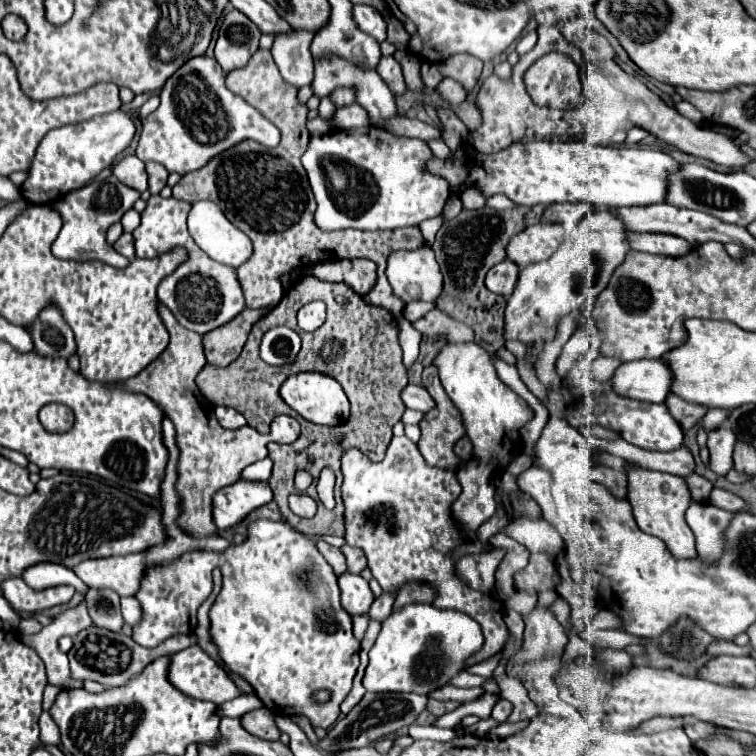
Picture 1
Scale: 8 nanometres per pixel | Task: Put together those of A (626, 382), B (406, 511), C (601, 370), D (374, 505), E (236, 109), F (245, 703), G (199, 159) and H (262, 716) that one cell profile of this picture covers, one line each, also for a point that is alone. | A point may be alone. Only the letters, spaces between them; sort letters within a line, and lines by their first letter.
A
B D
C
E G
F
H

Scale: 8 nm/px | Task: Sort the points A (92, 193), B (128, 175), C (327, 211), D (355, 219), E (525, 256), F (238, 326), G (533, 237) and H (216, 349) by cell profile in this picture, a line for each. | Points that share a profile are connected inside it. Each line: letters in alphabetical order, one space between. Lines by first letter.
A
B
C D
E G
F H

